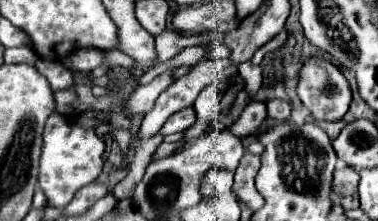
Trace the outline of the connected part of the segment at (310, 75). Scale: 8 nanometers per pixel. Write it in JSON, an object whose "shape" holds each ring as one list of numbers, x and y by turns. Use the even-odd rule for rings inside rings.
{"shape":[[306,58,304,66,300,70,298,76,298,86,296,86,298,98,302,100,302,104,312,112,312,116,316,120,342,120,342,116,348,112,350,102,352,102,352,90,350,84,346,80,346,76,342,74,342,70,322,58]]}

